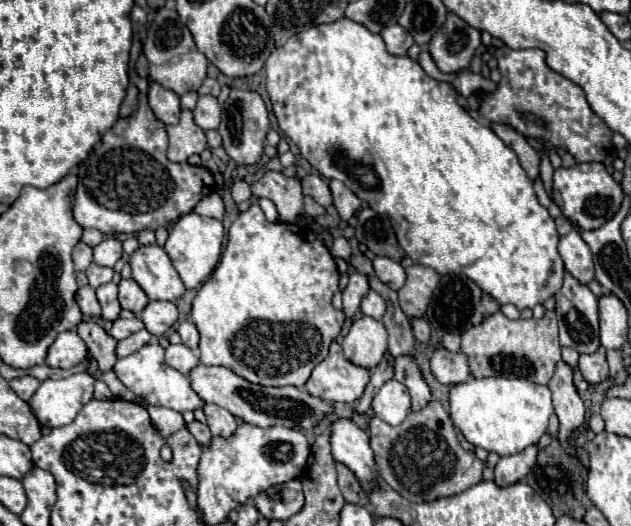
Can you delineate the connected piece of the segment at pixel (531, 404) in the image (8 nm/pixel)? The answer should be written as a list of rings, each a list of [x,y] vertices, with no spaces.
[[[471,378],[469,382],[451,386],[449,414],[467,442],[481,446],[487,452],[509,456],[537,444],[547,432],[553,414],[551,390],[549,386],[523,378]]]

